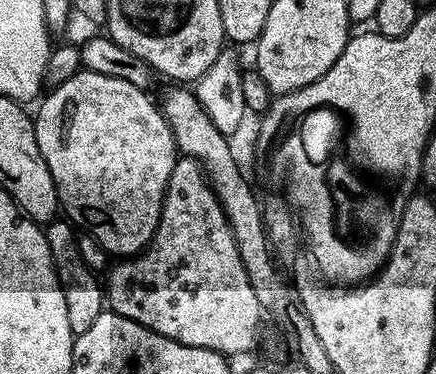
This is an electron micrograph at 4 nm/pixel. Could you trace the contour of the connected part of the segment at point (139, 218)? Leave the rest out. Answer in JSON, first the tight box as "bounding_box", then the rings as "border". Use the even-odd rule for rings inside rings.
{"bounding_box":[33,70,180,258],"border":[[[83,70],[72,78],[68,78],[68,82],[64,82],[59,88],[47,91],[46,101],[38,108],[38,116],[36,112],[33,117],[36,142],[40,146],[40,154],[44,154],[44,162],[48,162],[48,170],[52,170],[61,211],[65,213],[71,224],[94,236],[96,242],[100,242],[102,249],[114,258],[138,255],[154,237],[154,231],[158,228],[159,221],[162,220],[162,199],[166,193],[168,178],[172,174],[174,164],[180,158],[178,145],[174,142],[174,135],[168,122],[162,116],[161,107],[155,101],[153,104],[146,95],[143,89],[138,88],[132,82],[124,82],[124,78],[108,78],[108,74],[96,74]]]}

